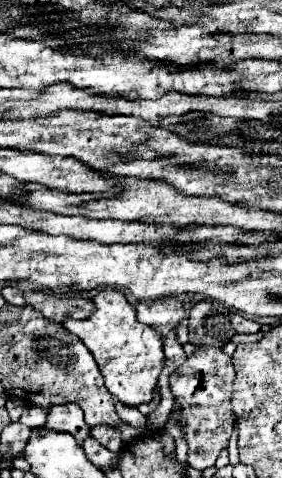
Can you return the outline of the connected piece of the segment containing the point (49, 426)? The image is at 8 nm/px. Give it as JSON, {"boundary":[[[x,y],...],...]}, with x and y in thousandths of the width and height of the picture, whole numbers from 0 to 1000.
{"boundary":[[[202,847],[195,856],[174,856],[160,881],[167,902],[216,902],[216,906],[266,902],[266,893],[287,889],[294,889],[294,860],[273,847]]]}

